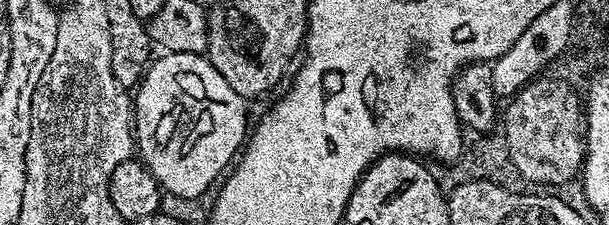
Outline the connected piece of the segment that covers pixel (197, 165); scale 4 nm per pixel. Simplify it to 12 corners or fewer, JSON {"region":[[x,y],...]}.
{"region":[[171,51],[135,91],[135,147],[202,197],[246,142],[247,103]]}

